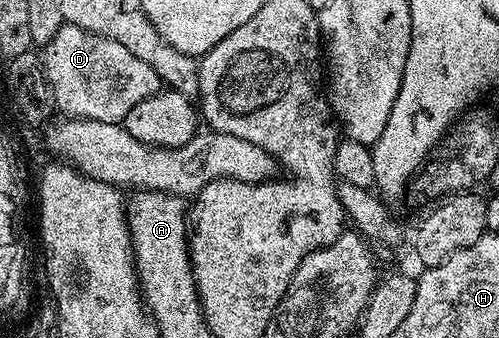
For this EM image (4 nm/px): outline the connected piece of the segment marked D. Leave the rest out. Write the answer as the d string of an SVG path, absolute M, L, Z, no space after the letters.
M65 23L45 49L45 68L55 96L55 107L68 118L121 123L137 103L160 92L159 76L149 63L141 63L141 59L121 47L121 43L93 35L76 25Z

